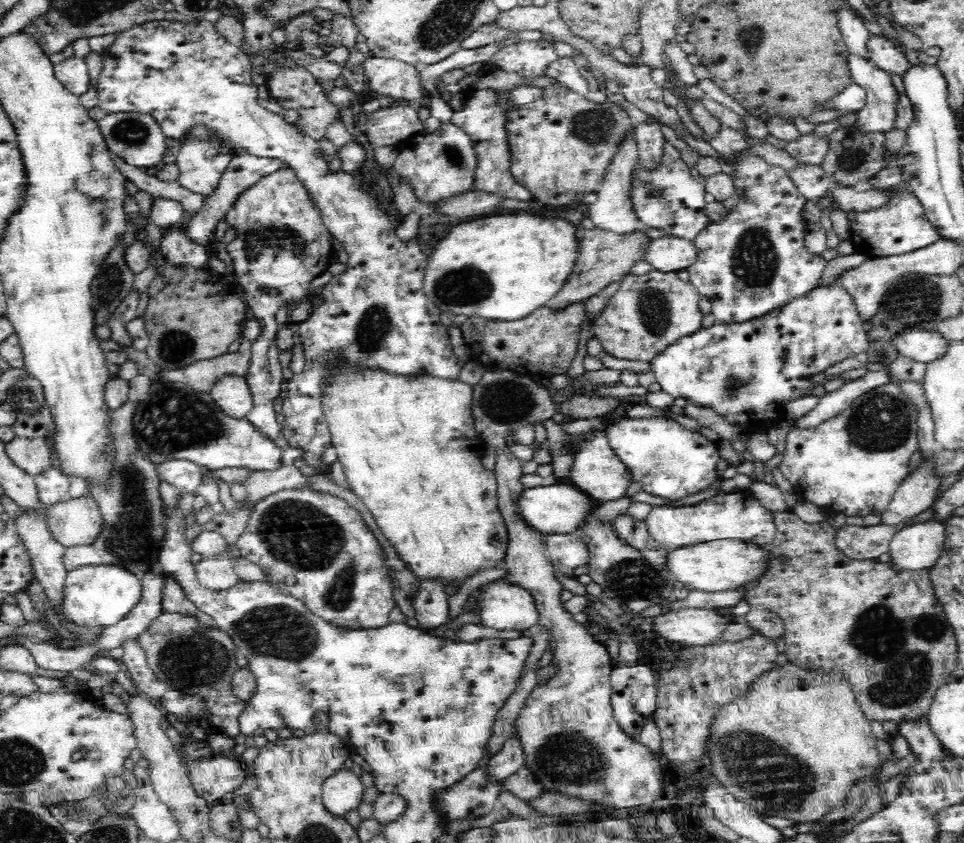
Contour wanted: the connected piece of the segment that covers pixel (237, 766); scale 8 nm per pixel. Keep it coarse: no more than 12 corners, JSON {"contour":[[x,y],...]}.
{"contour":[[243,761],[186,763],[194,792],[211,807],[249,775]]}

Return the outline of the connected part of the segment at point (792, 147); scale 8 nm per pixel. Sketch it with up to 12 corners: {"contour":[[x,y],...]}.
{"contour":[[811,132],[782,147],[800,164],[820,165],[829,138]]}

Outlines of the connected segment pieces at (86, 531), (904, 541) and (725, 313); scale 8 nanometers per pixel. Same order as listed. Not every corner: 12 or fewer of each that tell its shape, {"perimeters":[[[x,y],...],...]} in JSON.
{"perimeters":[[[94,498],[48,505],[46,522],[66,549],[90,544],[101,530]],[[940,519],[908,522],[889,542],[890,563],[929,572],[945,549]],[[735,157],[740,204],[692,240],[689,283],[718,324],[820,284],[807,198]]]}

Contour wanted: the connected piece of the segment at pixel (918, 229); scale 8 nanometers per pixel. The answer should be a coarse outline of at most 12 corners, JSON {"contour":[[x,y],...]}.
{"contour":[[906,182],[878,210],[848,212],[849,238],[867,258],[941,236]]}

